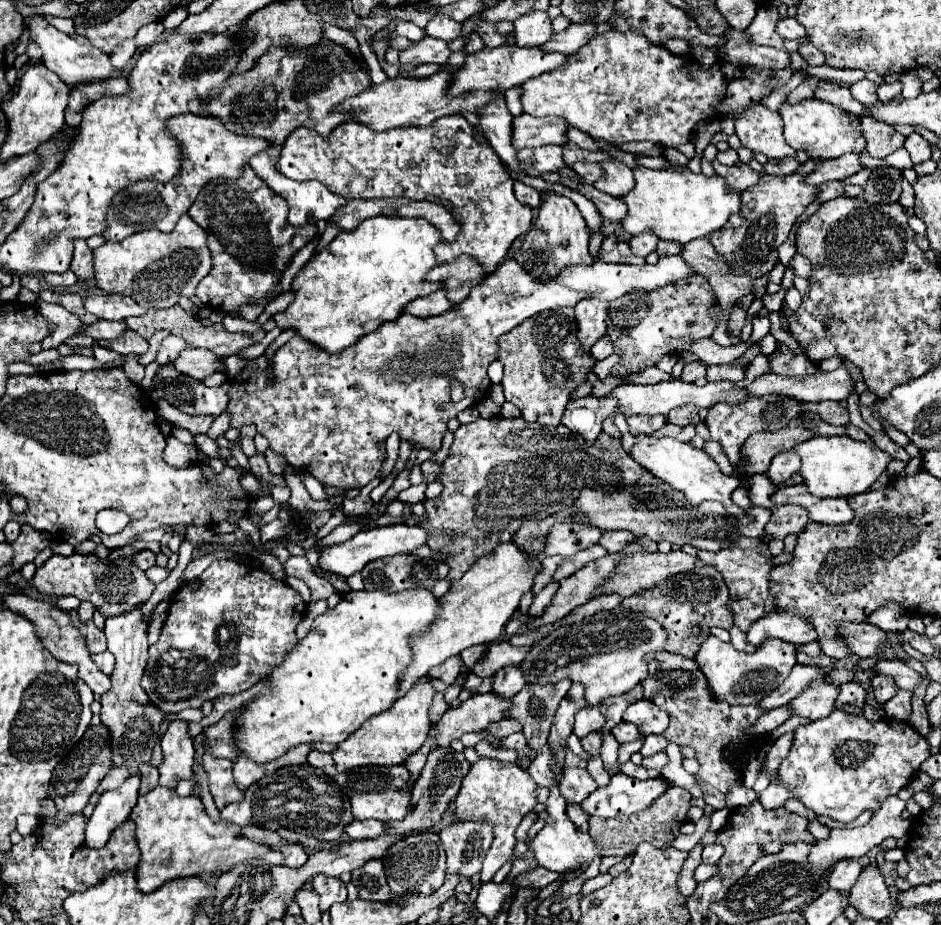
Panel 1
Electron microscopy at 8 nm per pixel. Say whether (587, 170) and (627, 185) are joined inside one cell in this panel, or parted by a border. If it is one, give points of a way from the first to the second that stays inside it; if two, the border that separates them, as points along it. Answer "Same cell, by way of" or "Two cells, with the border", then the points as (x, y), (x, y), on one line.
Two cells, with the border (593, 184), (599, 178), (603, 177), (604, 168), (602, 163)

